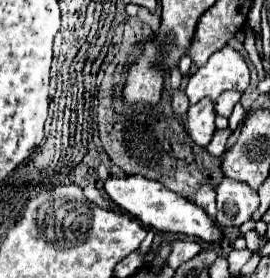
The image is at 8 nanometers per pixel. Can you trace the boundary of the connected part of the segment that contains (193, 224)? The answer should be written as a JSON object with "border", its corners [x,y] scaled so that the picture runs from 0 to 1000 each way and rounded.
{"border":[[[467,629],[467,637],[400,637],[385,651],[385,680],[400,709],[452,752],[467,752],[481,773],[519,788],[541,817],[563,817],[600,838],[674,838],[704,853],[733,853],[756,867],[815,867],[822,838],[815,817],[756,773],[756,759],[719,737],[704,716],[615,680],[600,658],[541,644],[526,629]]]}

